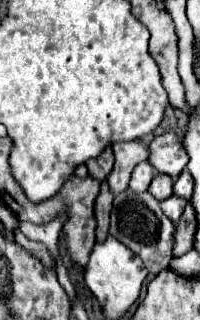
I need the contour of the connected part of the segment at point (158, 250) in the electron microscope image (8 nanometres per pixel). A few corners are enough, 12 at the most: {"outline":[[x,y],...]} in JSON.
{"outline":[[150,192],[116,194],[110,236],[150,274],[168,268],[172,232]]}

